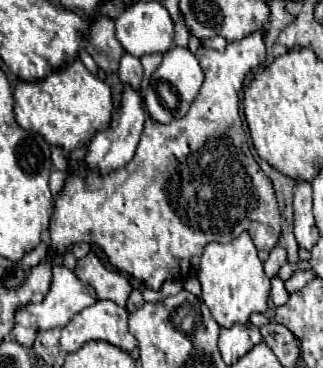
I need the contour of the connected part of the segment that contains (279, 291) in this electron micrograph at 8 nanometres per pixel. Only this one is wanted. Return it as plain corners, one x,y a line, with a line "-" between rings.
280,277
272,279
272,289
270,289
270,299
276,307
282,307
288,303
288,291
284,287
284,281

